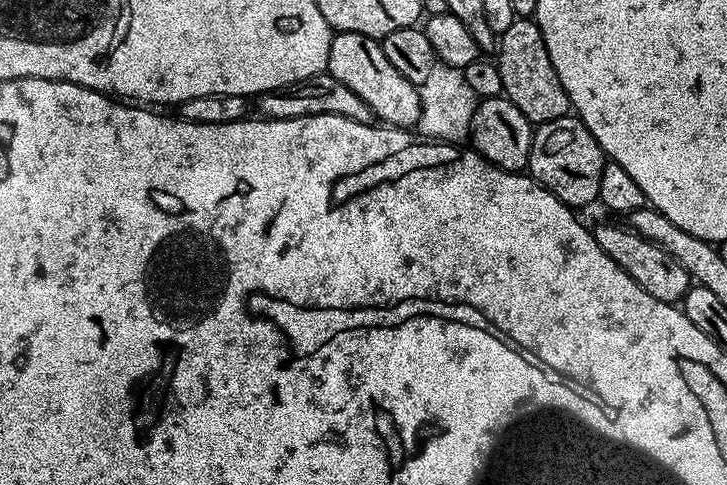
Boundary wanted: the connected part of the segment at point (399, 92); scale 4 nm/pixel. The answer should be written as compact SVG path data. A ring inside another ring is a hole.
M336 32L332 37L327 72L345 84L376 114L377 121L405 130L416 126L420 118L420 90L412 84L386 58L380 49L380 40L366 34Z

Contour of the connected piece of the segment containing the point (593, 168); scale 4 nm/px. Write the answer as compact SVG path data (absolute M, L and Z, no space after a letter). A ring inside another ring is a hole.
M569 114L539 125L532 133L527 171L536 183L573 210L596 204L600 198L602 170L606 163L604 151L590 134L588 127L575 115Z

